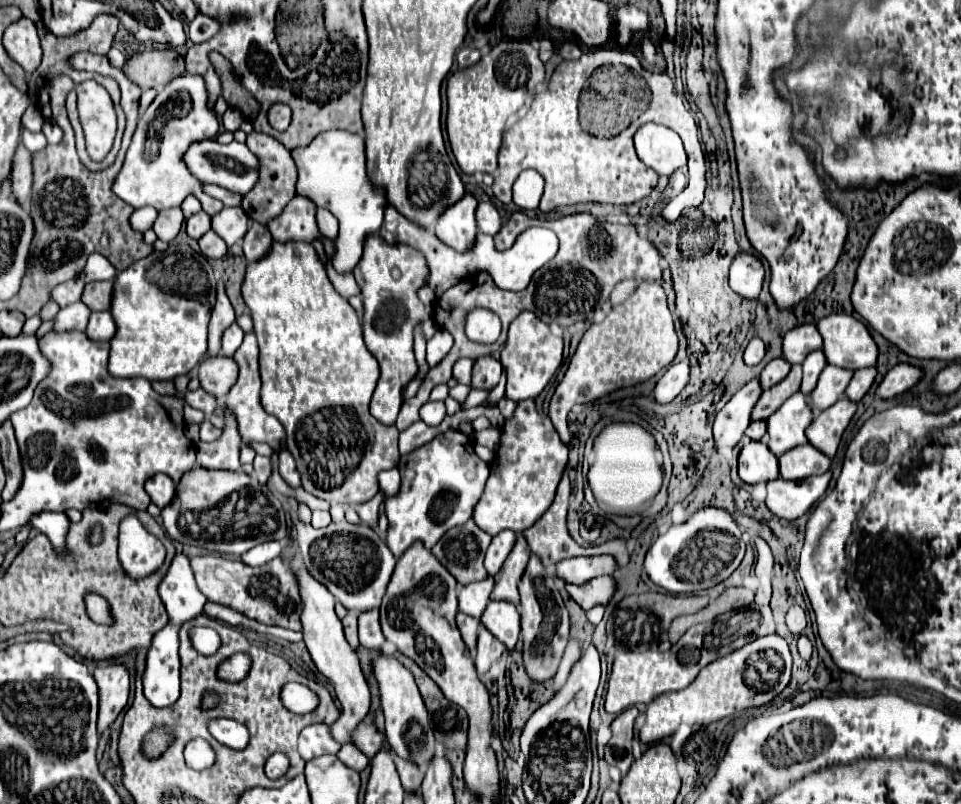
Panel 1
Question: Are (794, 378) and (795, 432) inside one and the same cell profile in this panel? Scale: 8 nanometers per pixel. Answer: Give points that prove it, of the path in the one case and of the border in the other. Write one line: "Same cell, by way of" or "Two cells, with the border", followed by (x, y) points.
Two cells, with the border (767, 420), (771, 415), (776, 414), (780, 410), (781, 405), (786, 403), (791, 395), (797, 394), (800, 390)

